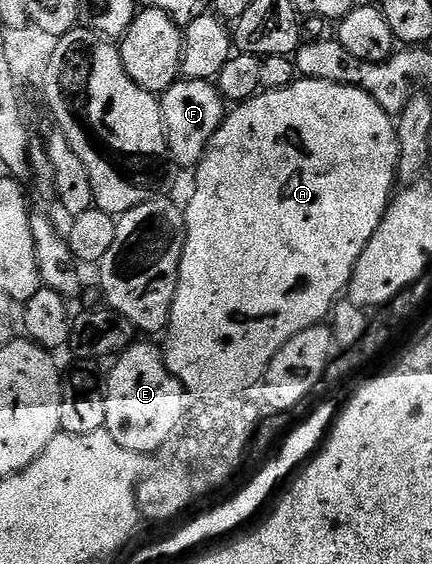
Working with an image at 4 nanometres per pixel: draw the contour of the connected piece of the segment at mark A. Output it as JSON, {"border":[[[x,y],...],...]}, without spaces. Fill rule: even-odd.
{"border":[[[305,77],[297,79],[291,85],[282,87],[281,89],[270,89],[267,91],[257,92],[256,96],[246,102],[237,104],[236,109],[225,116],[224,122],[218,127],[218,131],[210,139],[208,149],[204,153],[204,157],[199,163],[196,173],[196,190],[192,193],[188,205],[184,209],[184,254],[180,260],[180,274],[176,280],[176,294],[174,295],[174,303],[172,304],[172,313],[168,316],[168,327],[166,336],[163,338],[162,352],[164,361],[168,365],[168,370],[174,374],[179,381],[182,382],[184,388],[189,394],[196,395],[201,393],[202,396],[208,397],[204,399],[219,399],[221,397],[231,397],[240,395],[245,392],[247,385],[252,385],[261,380],[264,374],[268,372],[268,364],[274,359],[274,355],[278,355],[278,351],[290,339],[294,339],[294,335],[298,335],[302,331],[306,331],[311,325],[321,324],[325,319],[324,316],[333,312],[334,306],[337,304],[336,296],[343,294],[348,287],[348,281],[352,277],[354,267],[358,263],[358,259],[362,255],[362,251],[366,251],[366,243],[370,243],[370,239],[374,235],[374,231],[378,231],[378,223],[382,223],[384,212],[387,211],[389,204],[394,196],[394,188],[398,178],[396,176],[396,168],[398,167],[398,159],[400,158],[400,148],[398,147],[398,135],[396,134],[396,122],[384,108],[378,103],[374,103],[374,99],[370,95],[366,95],[366,91],[362,91],[358,85],[339,85],[338,83],[330,83],[329,81],[319,81],[318,79],[310,79]]]}

